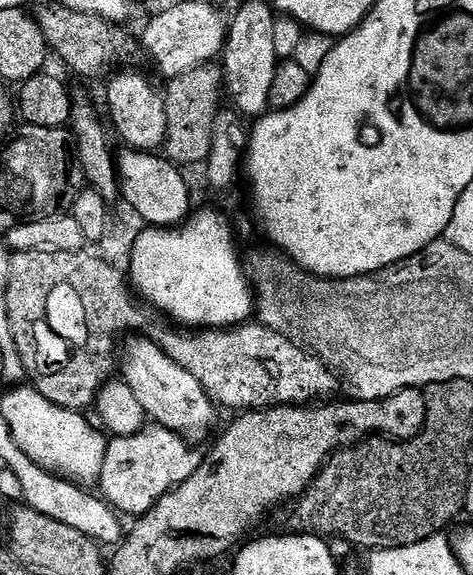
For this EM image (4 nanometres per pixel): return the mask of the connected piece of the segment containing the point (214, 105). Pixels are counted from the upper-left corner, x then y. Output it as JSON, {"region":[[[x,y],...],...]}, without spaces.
{"region":[[[214,65],[193,67],[169,80],[164,87],[168,129],[164,144],[165,158],[175,165],[198,163],[210,158],[210,146],[214,136],[214,126],[218,117],[222,99],[224,103],[224,80],[221,70]]]}

